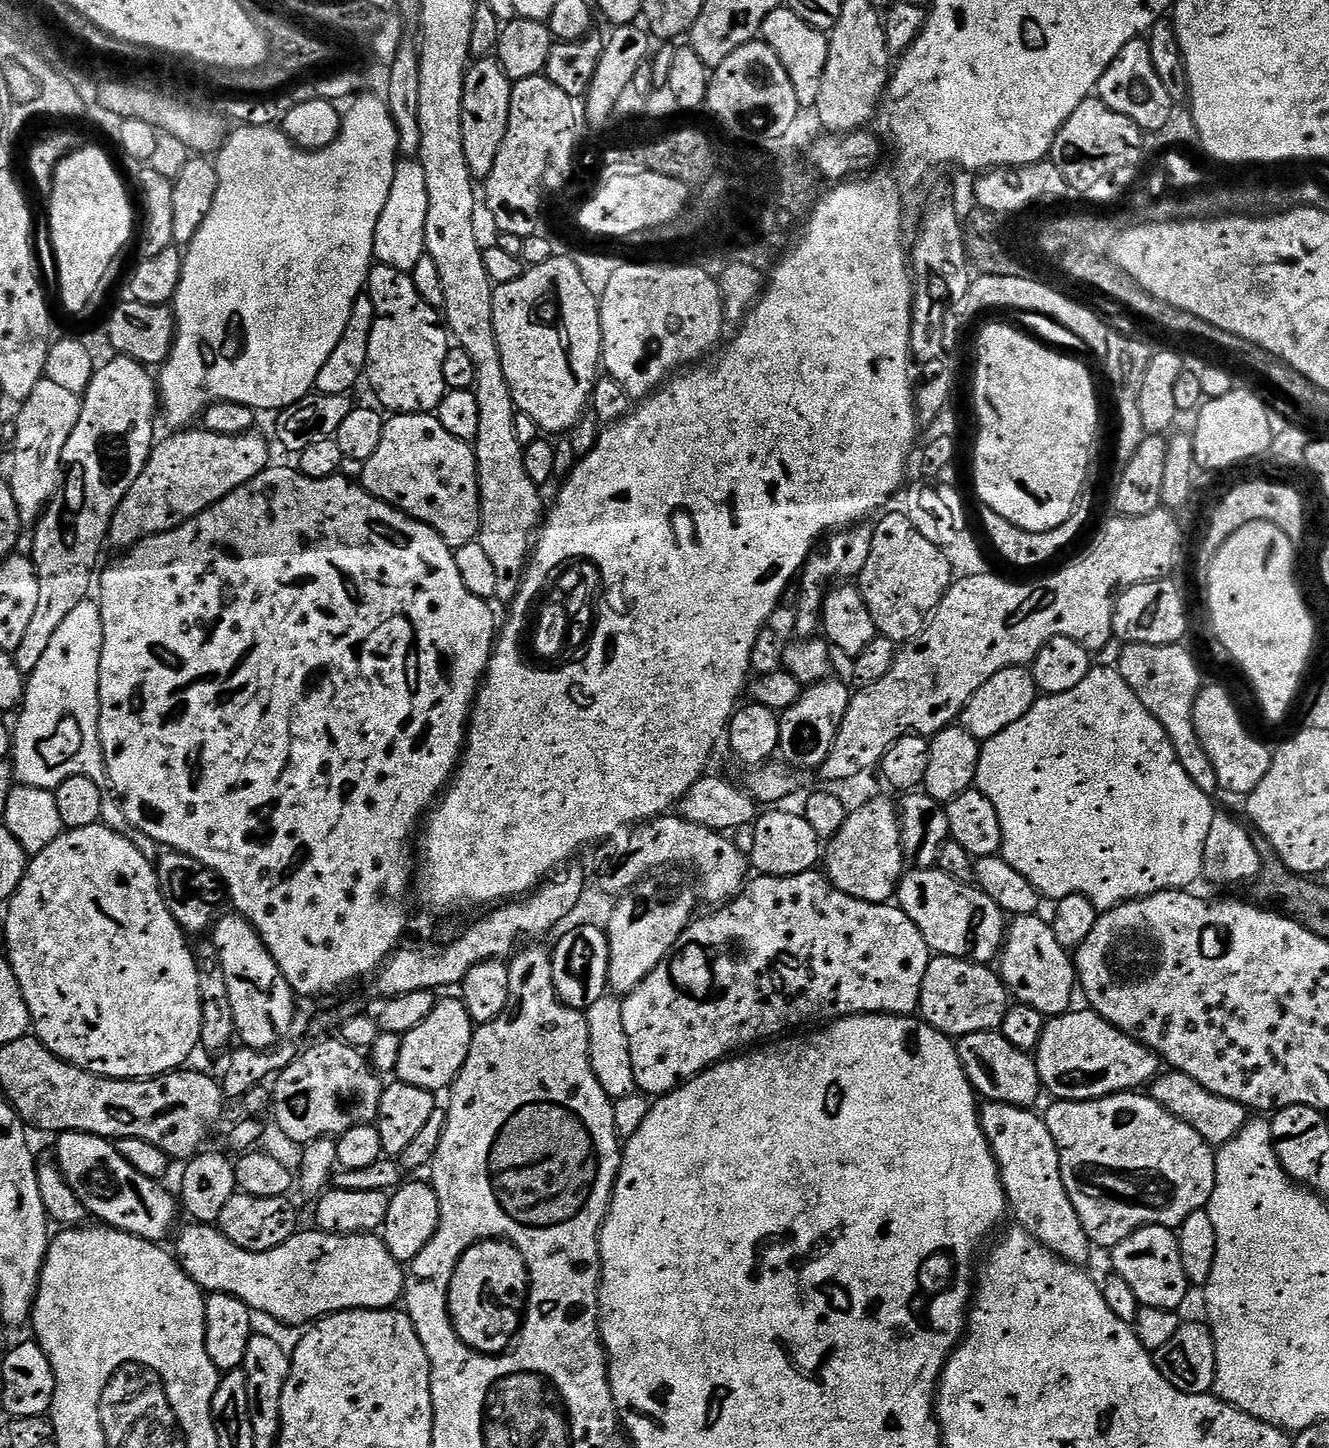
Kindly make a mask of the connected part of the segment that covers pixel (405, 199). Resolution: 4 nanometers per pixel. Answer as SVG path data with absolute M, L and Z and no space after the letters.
M403 157L395 166L394 182L391 183L390 198L379 215L375 227L373 257L384 265L394 266L403 272L411 272L425 255L426 214L429 213L429 188L426 174L420 162Z

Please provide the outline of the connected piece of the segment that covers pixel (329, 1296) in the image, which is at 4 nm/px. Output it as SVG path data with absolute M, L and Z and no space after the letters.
M199 1222L189 1223L189 1228L181 1227L175 1237L174 1255L184 1268L184 1272L205 1293L224 1292L243 1302L253 1313L281 1320L284 1324L311 1325L313 1322L332 1315L333 1312L353 1312L355 1308L386 1308L401 1299L404 1294L405 1269L395 1260L383 1239L376 1234L359 1236L335 1236L333 1232L297 1231L286 1243L274 1250L247 1252L220 1232L219 1227Z

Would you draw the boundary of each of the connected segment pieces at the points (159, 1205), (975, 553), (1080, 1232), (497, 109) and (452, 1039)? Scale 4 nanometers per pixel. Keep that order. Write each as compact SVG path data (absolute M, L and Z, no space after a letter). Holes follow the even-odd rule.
M61 1132L57 1140L60 1141L56 1144L54 1159L89 1217L97 1216L101 1225L129 1232L143 1240L164 1242L168 1235L173 1235L177 1227L177 1197L173 1193L172 1197L161 1181L138 1174L138 1170L118 1154L113 1141L85 1132Z
M914 484L905 491L905 513L924 537L940 548L940 552L946 555L950 562L953 575L958 578L983 576L988 568L984 562L984 556L973 536L966 529L964 516L964 504L959 492L950 484L942 484L942 492L936 492L936 484ZM949 510L949 516L944 516Z
M988 1102L980 1108L980 1125L1000 1168L1000 1181L1008 1195L1009 1209L1014 1216L1016 1212L1015 1223L1062 1259L1069 1260L1071 1264L1087 1265L1090 1241L1070 1202L1070 1194L1066 1194L1060 1151L1046 1122L1034 1113L1027 1108Z
M480 58L464 73L462 94L462 150L473 177L486 178L494 170L494 158L506 138L506 126L510 118L510 94L513 81L502 70L495 58Z
M441 999L424 1022L402 1036L395 1079L433 1094L451 1089L456 1083L472 1045L474 1025L463 999Z

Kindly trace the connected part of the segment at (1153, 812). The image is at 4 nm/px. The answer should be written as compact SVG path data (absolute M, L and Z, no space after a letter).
M1093 666L1090 674L1086 674L1086 678L1082 678L1082 682L1074 686L1074 690L1066 690L1066 694L1053 696L1041 695L1032 709L1018 718L1018 722L1014 722L1014 726L1006 726L1002 734L994 734L994 738L983 741L974 788L990 798L990 806L998 810L998 822L1002 826L999 855L1010 866L1014 866L1014 870L1018 870L1018 874L1022 874L1022 878L1026 878L1030 886L1038 889L1041 897L1048 899L1049 896L1052 902L1059 902L1067 896L1084 896L1092 901L1097 913L1109 912L1111 908L1117 908L1128 900L1140 900L1143 896L1153 896L1159 892L1191 889L1191 884L1204 875L1206 834L1210 834L1210 822L1214 822L1218 815L1217 809L1212 809L1213 797L1198 790L1198 786L1190 782L1190 774L1182 770L1182 764L1178 762L1178 754L1168 735L1154 716L1142 706L1142 702L1138 702L1138 696L1134 694L1134 690L1130 690L1126 678L1122 678L1115 667Z

